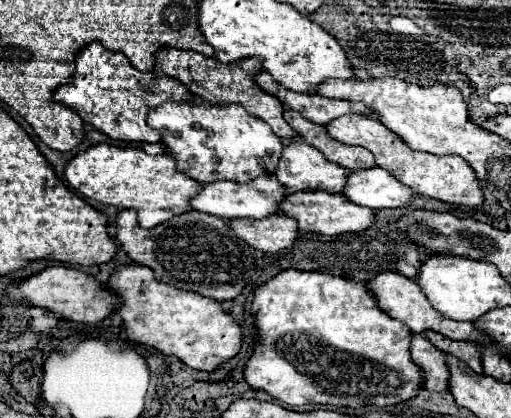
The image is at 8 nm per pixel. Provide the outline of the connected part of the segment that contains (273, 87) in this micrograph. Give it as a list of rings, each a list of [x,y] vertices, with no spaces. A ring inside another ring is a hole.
[[[259,72],[259,74],[257,74],[257,84],[259,84],[265,92],[269,92],[269,94],[273,94],[273,96],[277,96],[277,98],[281,100],[281,84],[277,84],[277,82],[273,80],[273,76],[269,76],[269,72]]]

